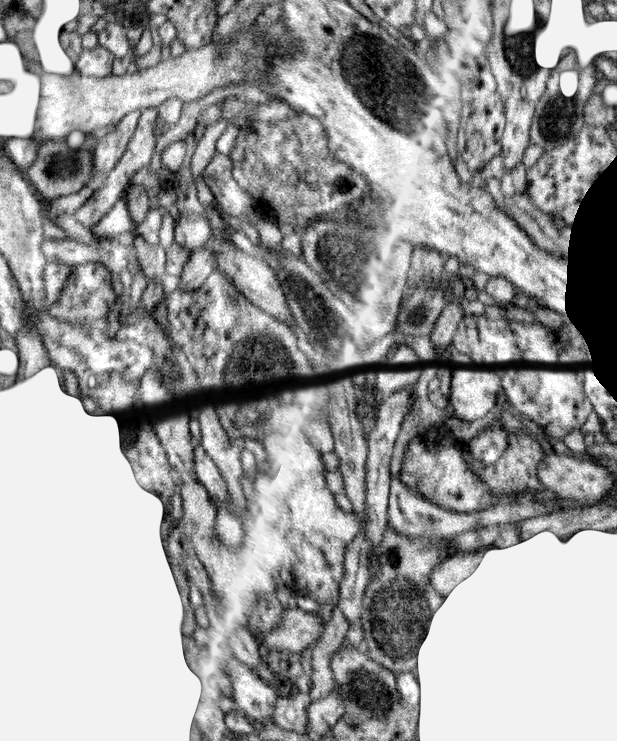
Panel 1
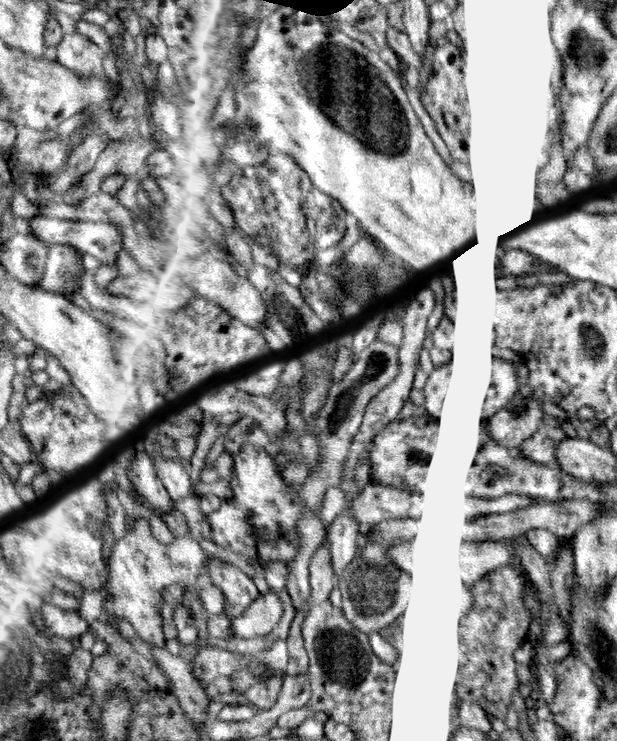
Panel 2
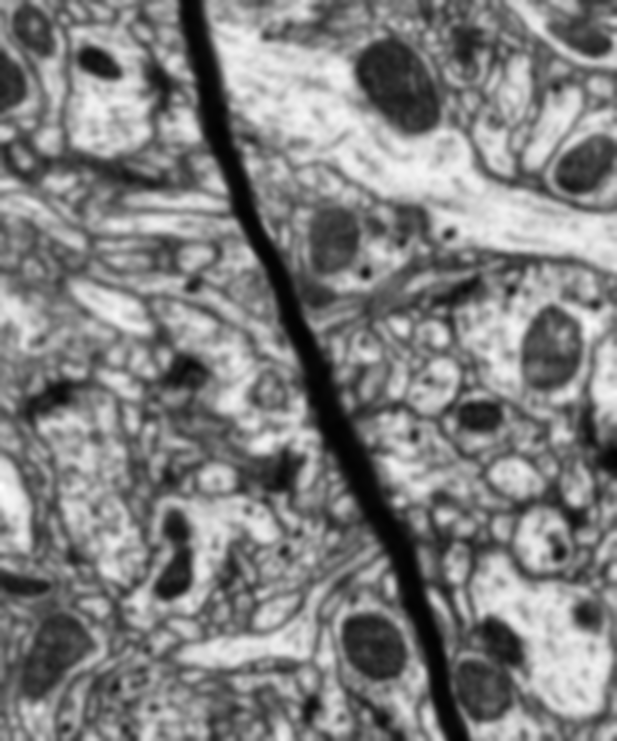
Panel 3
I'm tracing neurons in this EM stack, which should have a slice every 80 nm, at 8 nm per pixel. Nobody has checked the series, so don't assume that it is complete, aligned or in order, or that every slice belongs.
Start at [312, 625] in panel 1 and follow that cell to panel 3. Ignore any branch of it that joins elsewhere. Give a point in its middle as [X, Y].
[266, 615]

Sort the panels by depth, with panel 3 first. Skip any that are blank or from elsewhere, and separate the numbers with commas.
3, 2, 1

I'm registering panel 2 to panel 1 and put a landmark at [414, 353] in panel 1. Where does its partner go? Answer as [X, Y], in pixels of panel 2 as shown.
[394, 330]

